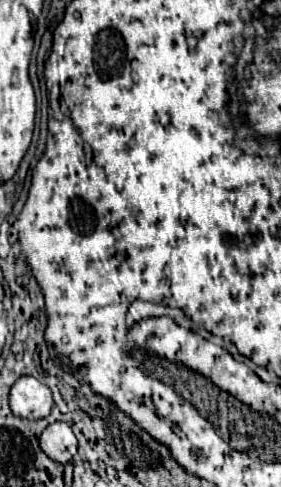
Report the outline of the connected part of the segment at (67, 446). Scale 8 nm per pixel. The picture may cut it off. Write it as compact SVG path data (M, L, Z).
M56 421L56 423L50 423L40 435L40 447L52 461L58 461L64 465L72 461L72 457L76 455L78 439L68 423Z

